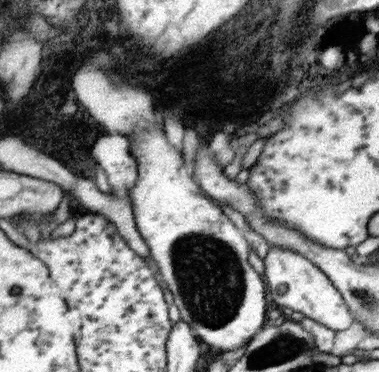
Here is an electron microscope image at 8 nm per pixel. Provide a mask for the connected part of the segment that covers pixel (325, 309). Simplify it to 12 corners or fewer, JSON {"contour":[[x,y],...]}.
{"contour":[[269,247],[263,277],[275,308],[334,332],[353,319],[342,294],[299,253]]}

